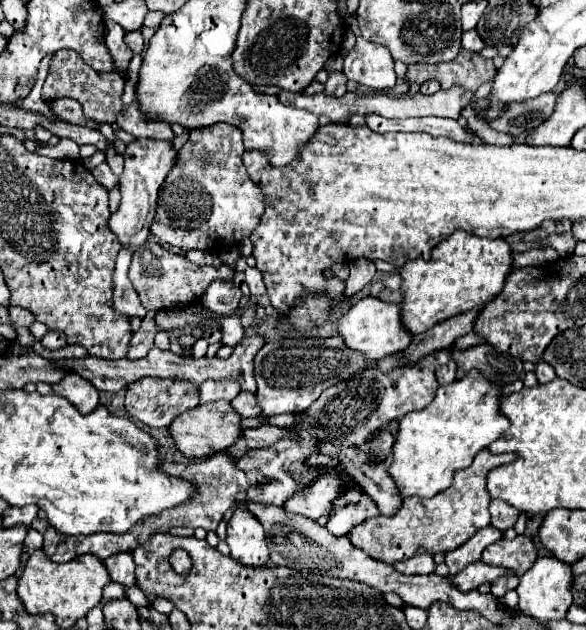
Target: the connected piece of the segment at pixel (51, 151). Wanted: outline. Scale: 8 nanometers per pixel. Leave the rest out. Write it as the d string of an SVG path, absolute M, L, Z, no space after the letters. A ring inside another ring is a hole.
M61 138L56 146L38 146L35 153L58 160L77 160L79 158L79 146L71 138L67 138L67 140Z

